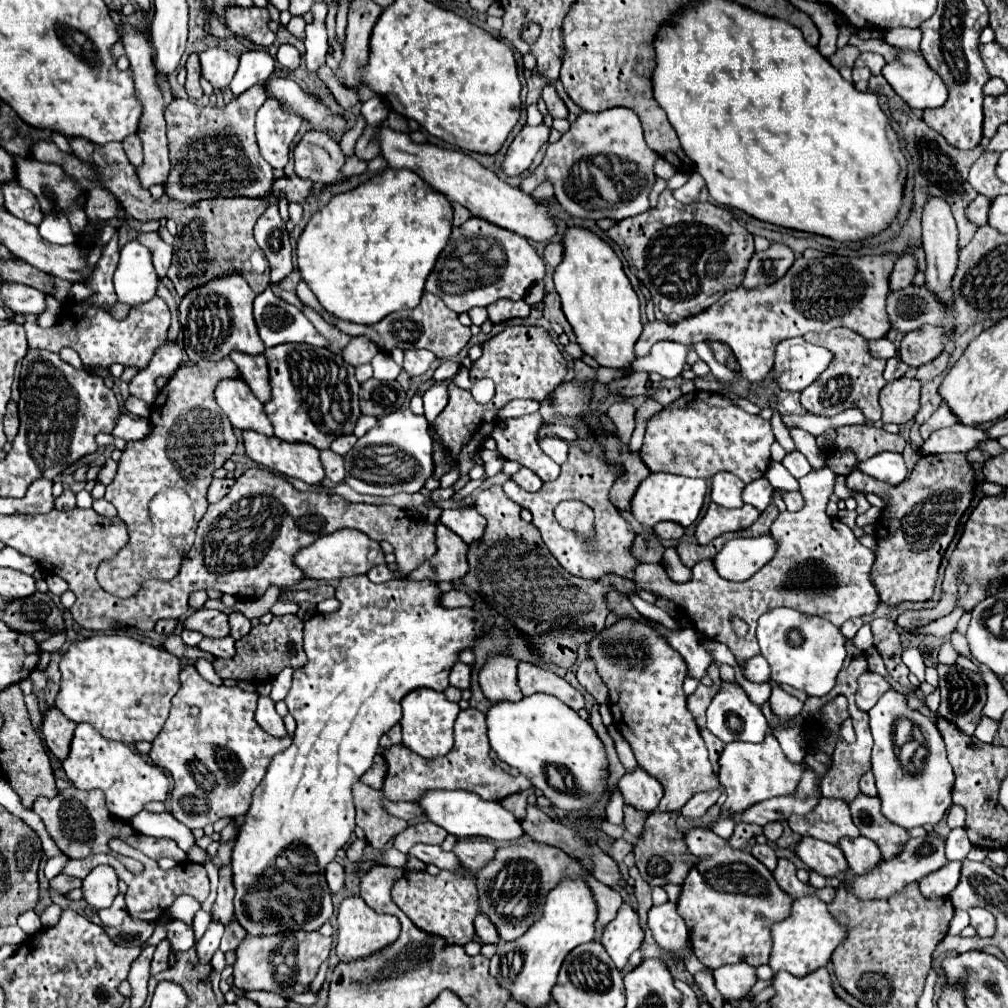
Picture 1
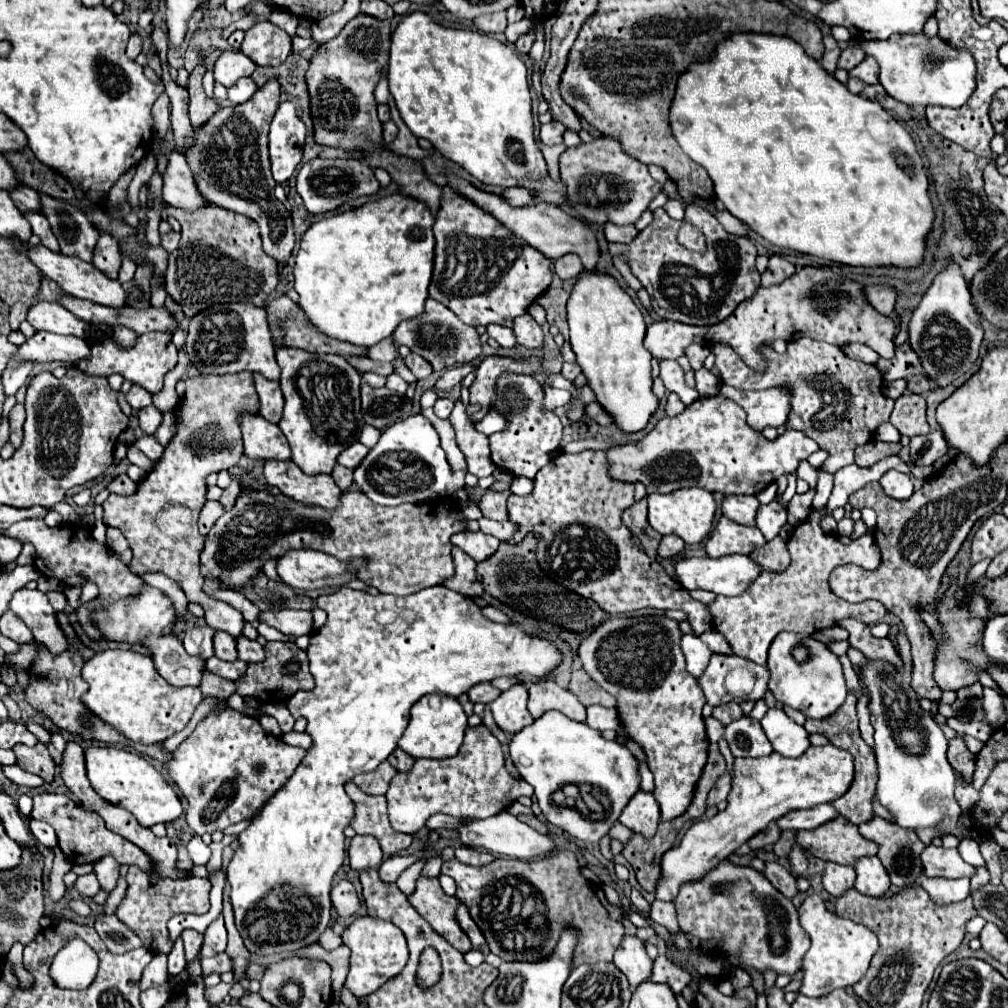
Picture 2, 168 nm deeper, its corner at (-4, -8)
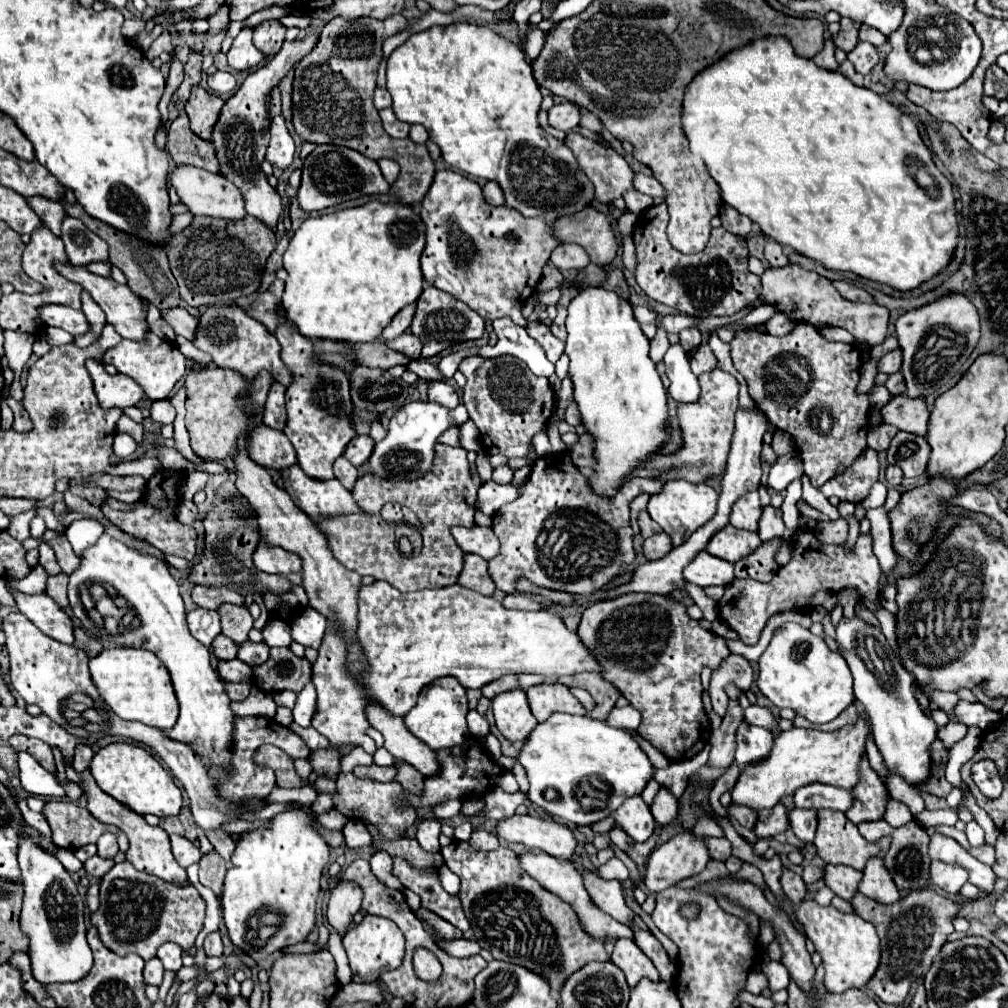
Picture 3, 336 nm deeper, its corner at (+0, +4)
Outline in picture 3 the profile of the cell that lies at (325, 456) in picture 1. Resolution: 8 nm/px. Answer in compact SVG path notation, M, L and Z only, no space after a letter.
M339 456L339 458L335 460L335 464L333 464L333 472L335 472L335 478L337 478L347 490L353 488L355 480L357 480L357 468L355 468L347 458Z

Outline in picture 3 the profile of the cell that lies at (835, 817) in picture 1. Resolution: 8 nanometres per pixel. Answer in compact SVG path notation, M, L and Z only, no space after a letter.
M819 810L817 818L819 818L819 826L817 826L817 834L815 834L815 848L817 848L817 854L821 856L821 860L825 860L827 864L847 864L857 870L863 870L867 858L871 858L871 856L883 858L885 852L889 850L889 838L881 838L879 842L867 842L859 834L857 826L853 826L853 822L849 822L843 812Z

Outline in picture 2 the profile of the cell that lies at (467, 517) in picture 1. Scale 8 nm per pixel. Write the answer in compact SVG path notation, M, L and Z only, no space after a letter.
M461 532L453 534L451 544L469 554L475 562L483 562L493 556L499 548L499 540L495 536L487 536L483 532Z

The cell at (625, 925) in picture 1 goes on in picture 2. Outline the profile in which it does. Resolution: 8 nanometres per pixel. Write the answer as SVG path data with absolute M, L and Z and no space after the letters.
M625 936L621 940L613 962L627 976L631 990L635 990L641 982L651 980L653 960L647 956L643 940L637 936Z

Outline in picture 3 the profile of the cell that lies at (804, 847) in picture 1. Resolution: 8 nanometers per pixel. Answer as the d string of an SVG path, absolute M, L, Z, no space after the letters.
M827 864L823 880L833 890L835 896L841 896L843 900L851 900L853 894L857 892L857 884L859 884L861 876L863 874L859 870L853 870L851 866Z

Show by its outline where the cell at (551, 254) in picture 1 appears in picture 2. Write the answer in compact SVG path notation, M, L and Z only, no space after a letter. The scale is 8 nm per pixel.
M565 254L563 258L555 260L555 272L561 280L571 280L583 272L583 264L577 254Z

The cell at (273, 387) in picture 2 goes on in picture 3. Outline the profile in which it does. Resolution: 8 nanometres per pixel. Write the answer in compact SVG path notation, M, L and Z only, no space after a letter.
M273 382L269 390L263 410L263 422L279 430L283 430L285 426L285 386L281 386L279 382Z

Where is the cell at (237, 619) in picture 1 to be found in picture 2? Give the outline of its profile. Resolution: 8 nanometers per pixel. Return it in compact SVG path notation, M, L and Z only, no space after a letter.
M245 636L237 638L237 652L239 652L239 660L243 660L245 664L257 664L257 662L265 660L263 646Z

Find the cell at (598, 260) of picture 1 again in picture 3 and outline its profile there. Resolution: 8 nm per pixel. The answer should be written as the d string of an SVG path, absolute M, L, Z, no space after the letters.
M603 286L581 288L569 304L565 326L565 352L571 358L569 374L575 386L575 402L583 424L595 438L597 474L589 484L597 494L613 496L623 478L649 454L657 452L667 438L665 386L649 358L649 340L629 300L607 292Z

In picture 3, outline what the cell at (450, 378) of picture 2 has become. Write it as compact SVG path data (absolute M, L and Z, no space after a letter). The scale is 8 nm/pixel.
M467 356L459 362L459 372L467 376L465 408L481 432L481 442L485 446L485 452L503 454L507 458L513 456L527 458L535 450L533 436L545 428L547 420L553 414L555 398L547 378L535 376L525 362L513 356L499 356L499 358Z

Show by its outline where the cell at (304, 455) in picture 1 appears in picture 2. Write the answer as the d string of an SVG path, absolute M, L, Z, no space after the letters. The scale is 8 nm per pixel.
M265 462L265 478L269 486L277 486L287 498L333 510L339 506L341 490L327 474L307 476L297 470L295 462Z

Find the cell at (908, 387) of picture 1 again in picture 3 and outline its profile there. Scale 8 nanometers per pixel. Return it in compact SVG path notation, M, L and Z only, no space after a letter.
M907 394L891 396L891 400L881 408L883 422L893 424L905 432L927 434L929 410L923 398L909 398Z

